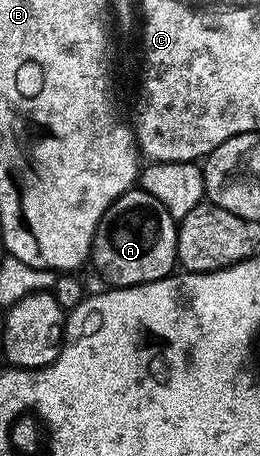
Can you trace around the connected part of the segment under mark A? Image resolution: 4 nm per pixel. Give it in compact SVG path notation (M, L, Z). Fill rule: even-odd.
M133 187L118 199L114 199L114 203L110 203L110 207L97 223L96 234L92 240L91 268L96 268L108 280L107 284L112 287L141 285L169 276L178 265L176 260L177 228L177 218L172 217L170 211L166 211L166 207L162 207L162 203L154 199L154 195L150 195L142 188Z

